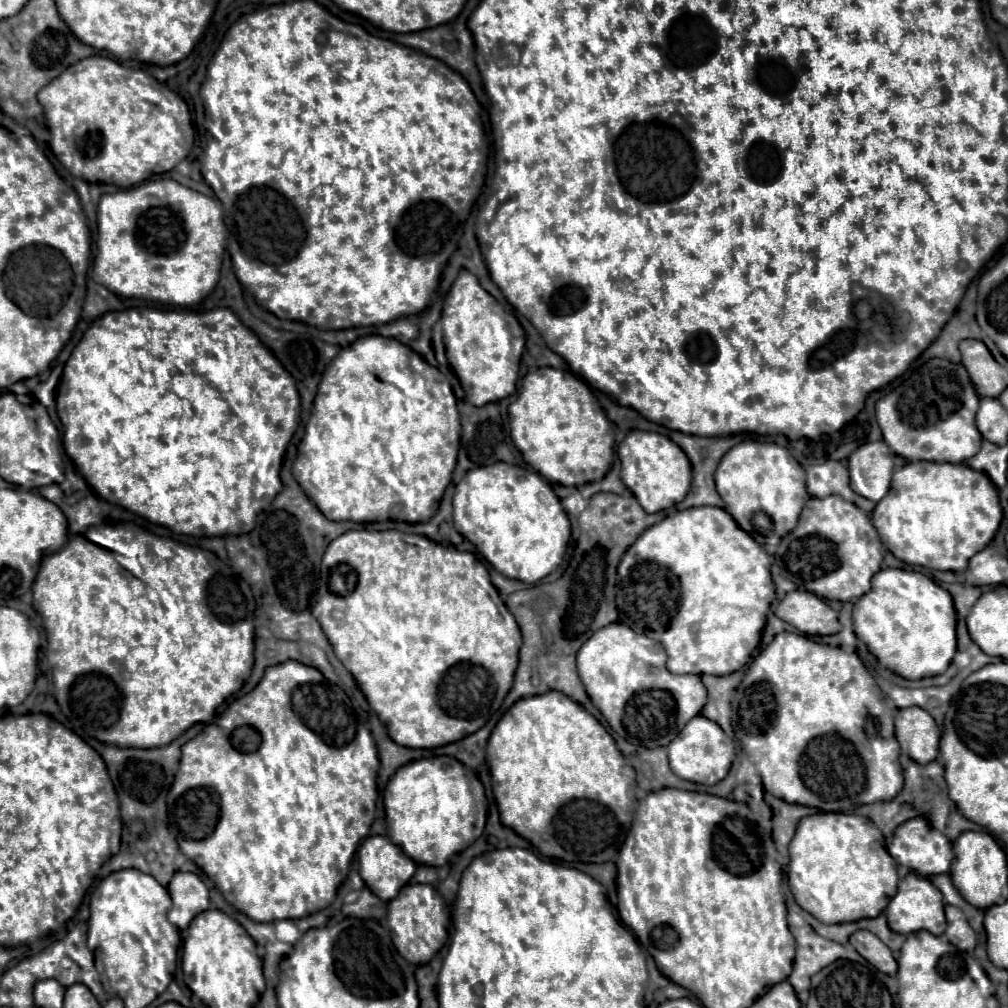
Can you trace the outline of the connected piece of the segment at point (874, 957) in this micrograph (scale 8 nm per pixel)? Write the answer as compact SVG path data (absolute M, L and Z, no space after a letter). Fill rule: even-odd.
M855 931L849 939L849 943L857 949L859 955L863 955L873 967L887 975L897 973L897 961L891 953L891 949L871 931Z

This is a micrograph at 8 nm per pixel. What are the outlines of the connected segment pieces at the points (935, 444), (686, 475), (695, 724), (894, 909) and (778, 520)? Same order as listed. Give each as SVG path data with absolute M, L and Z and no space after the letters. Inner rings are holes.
M931 359L911 371L909 383L893 389L879 399L875 407L883 441L895 455L907 461L963 463L981 449L983 437L975 424L979 397L963 365L955 365L947 359Z
M631 431L619 445L617 455L621 459L621 479L633 491L639 505L647 513L657 513L681 503L691 485L691 463L677 443L669 437L653 431Z
M697 715L695 719L691 719L687 723L687 727L683 727L683 731L669 743L667 749L669 749L671 771L685 781L703 783L703 785L719 783L727 775L727 771L733 763L733 757L735 757L733 739L727 737L715 721L711 721L703 715Z
M909 873L901 883L899 883L899 891L897 895L891 899L889 907L885 909L889 927L895 933L901 935L909 935L915 933L919 929L925 929L933 935L943 935L945 933L945 913L943 913L943 895L937 887L933 887L933 883L917 873Z
M744 440L723 455L715 473L715 485L725 501L725 511L739 523L743 531L749 531L751 515L763 511L771 517L773 531L779 537L785 537L797 527L801 509L809 499L805 489L805 471L793 459L793 455L775 443L759 443L755 440Z

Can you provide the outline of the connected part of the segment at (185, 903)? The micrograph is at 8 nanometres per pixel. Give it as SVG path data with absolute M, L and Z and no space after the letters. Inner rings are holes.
M175 873L167 891L173 899L167 919L179 929L187 929L195 915L209 909L209 891L195 873Z

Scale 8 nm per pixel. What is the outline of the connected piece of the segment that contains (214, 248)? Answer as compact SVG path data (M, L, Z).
M173 179L145 181L137 187L105 193L97 209L97 257L93 263L95 281L121 297L161 301L167 305L189 307L207 297L219 281L221 257L225 251L227 229L219 199L193 191Z

